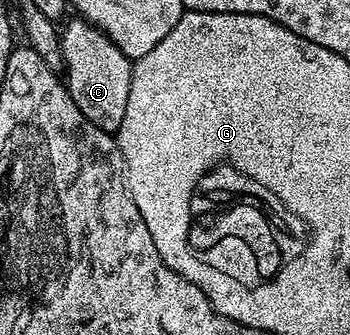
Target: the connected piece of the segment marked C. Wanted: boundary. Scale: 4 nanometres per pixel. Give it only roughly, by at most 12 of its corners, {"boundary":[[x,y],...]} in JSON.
{"boundary":[[80,16],[60,27],[75,108],[116,135],[133,62]]}

